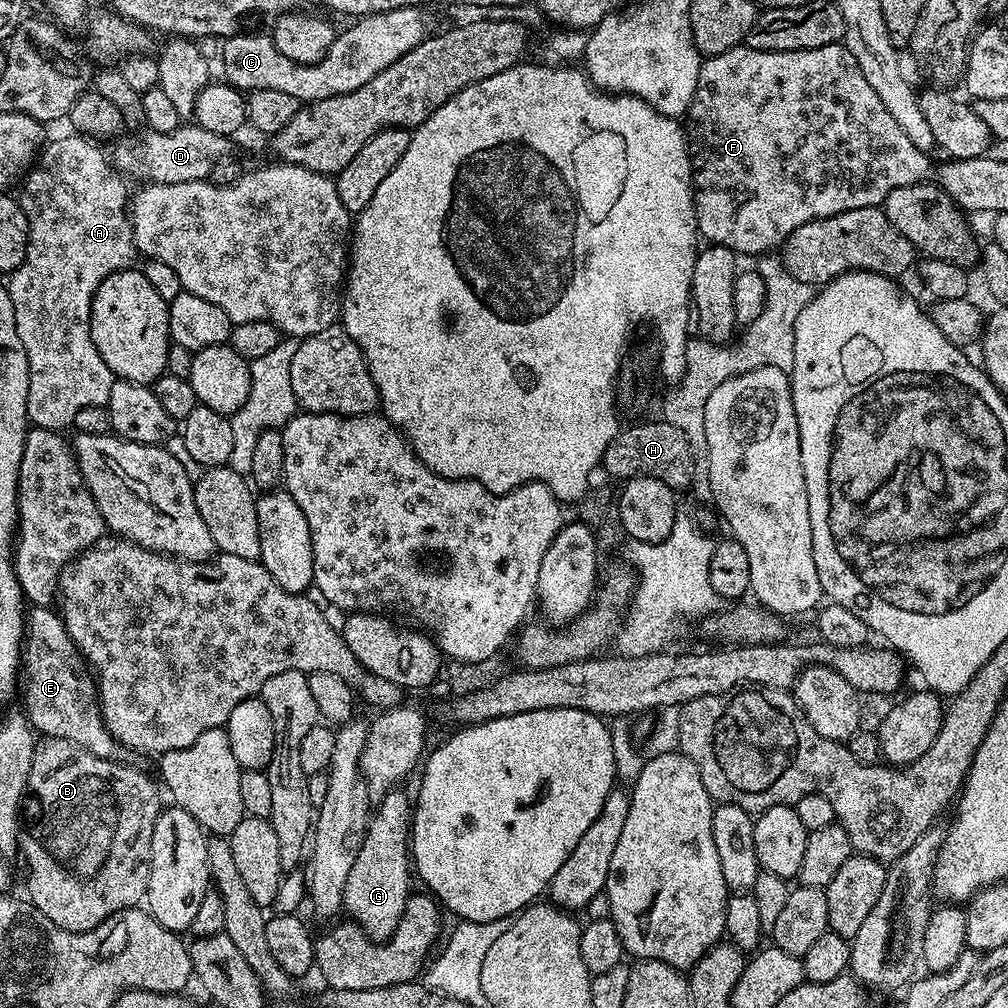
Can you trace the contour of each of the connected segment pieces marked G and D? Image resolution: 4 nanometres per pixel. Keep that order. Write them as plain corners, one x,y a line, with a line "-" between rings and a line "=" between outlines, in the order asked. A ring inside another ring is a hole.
393,790
379,797
371,820
365,830
364,841
346,880
343,911
349,912
351,919
359,924
369,940
388,940
404,913
410,895
410,825
414,811
413,801
408,800
404,790
=
195,122
188,123
172,132
148,130
145,131
144,137
125,135
117,139
116,149
110,152
111,163
129,177
149,176
147,179
153,184
207,180
210,170
214,170
214,162
223,160
229,155
230,140
227,136
210,134
210,130
202,130

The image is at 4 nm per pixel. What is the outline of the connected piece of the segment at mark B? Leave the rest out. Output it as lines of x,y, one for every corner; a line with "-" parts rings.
53,736
43,737
34,750
26,795
22,801
22,820
26,825
27,835
29,832
36,839
36,845
28,852
28,893
26,896
37,910
46,914
46,918
50,918
54,926
67,932
88,932
91,928
96,928
107,916
112,916
123,908
137,907
145,899
148,891
148,875
152,865
152,835
156,819
160,817
162,811
162,803
160,804
162,792
157,785
156,789
154,785
148,784
146,773
139,772
138,769
124,763
120,760
98,758
74,742

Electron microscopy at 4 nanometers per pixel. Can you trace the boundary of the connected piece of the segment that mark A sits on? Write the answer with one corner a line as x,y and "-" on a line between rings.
79,134
64,136
61,140
49,139
43,145
38,159
33,163
26,179
23,181
24,193
19,193
18,199
28,219
28,249
26,258
22,266
18,266
16,271
7,277
8,293
10,302
14,306
14,322
18,330
18,338
22,338
22,346
26,350
28,359
28,373
30,374
30,390
26,394
26,410
29,421
38,428
50,428
53,430
67,429
72,423
74,414
78,410
83,410
86,406
105,406
110,398
110,386
113,382
112,371
106,362
102,362
102,354
98,354
98,346
94,346
94,338
90,330
90,314
92,313
92,299
110,274
121,272
123,268
131,268
138,260
136,243
132,241
132,221
130,219
130,191
124,185
125,177
110,163
106,152
103,152
99,143
85,138

